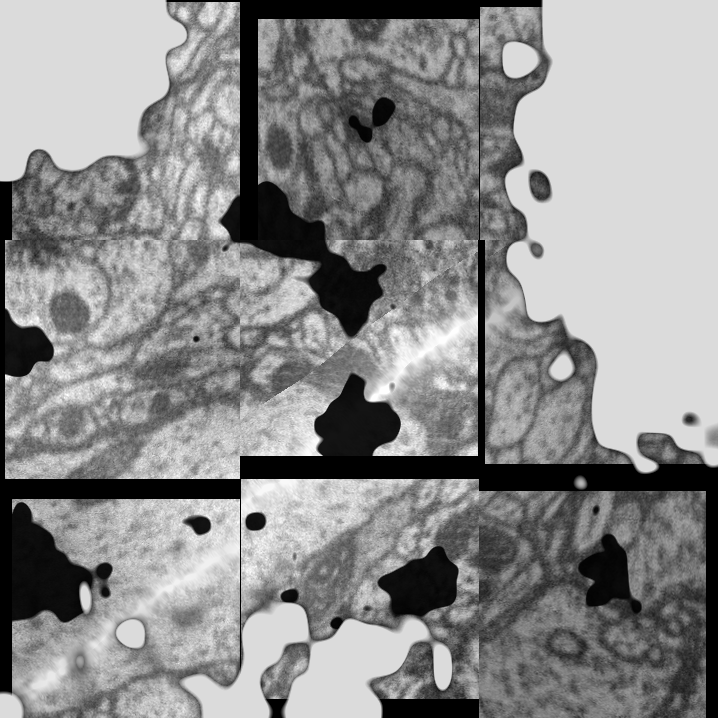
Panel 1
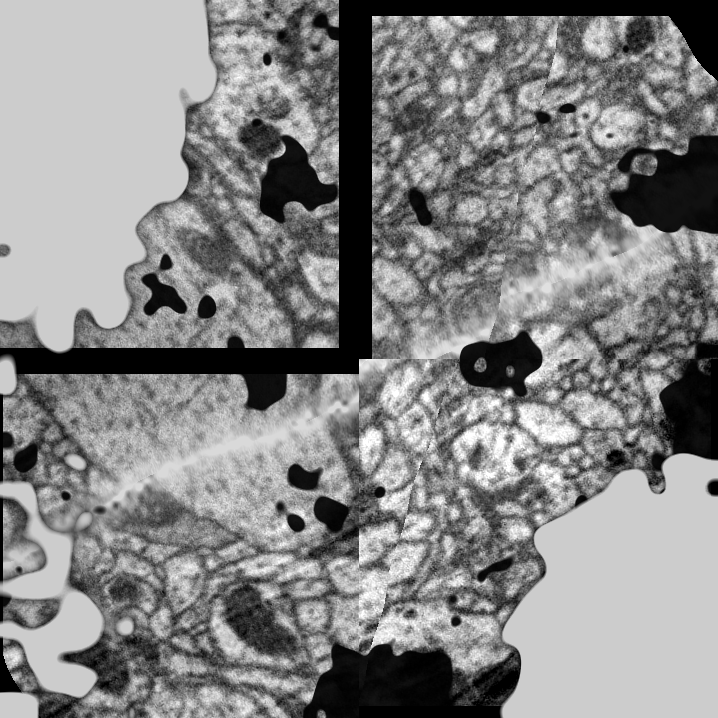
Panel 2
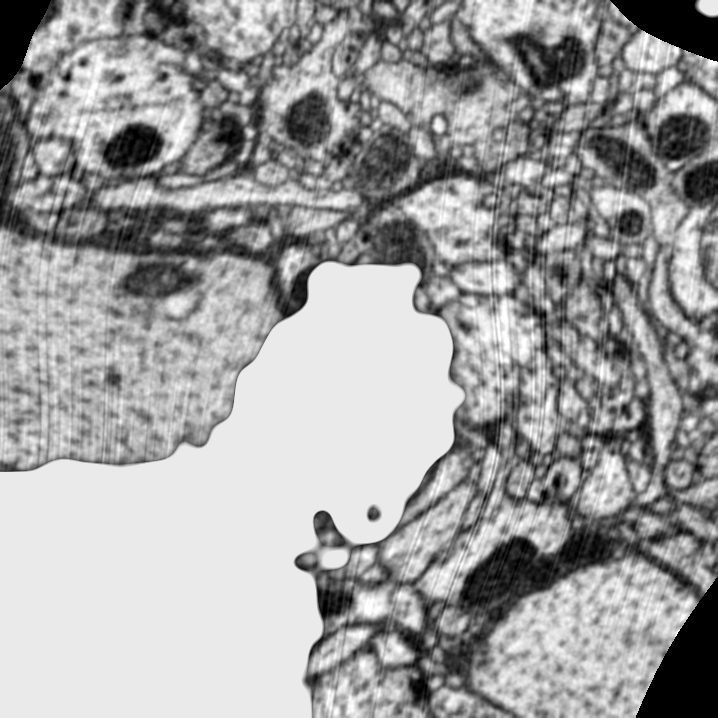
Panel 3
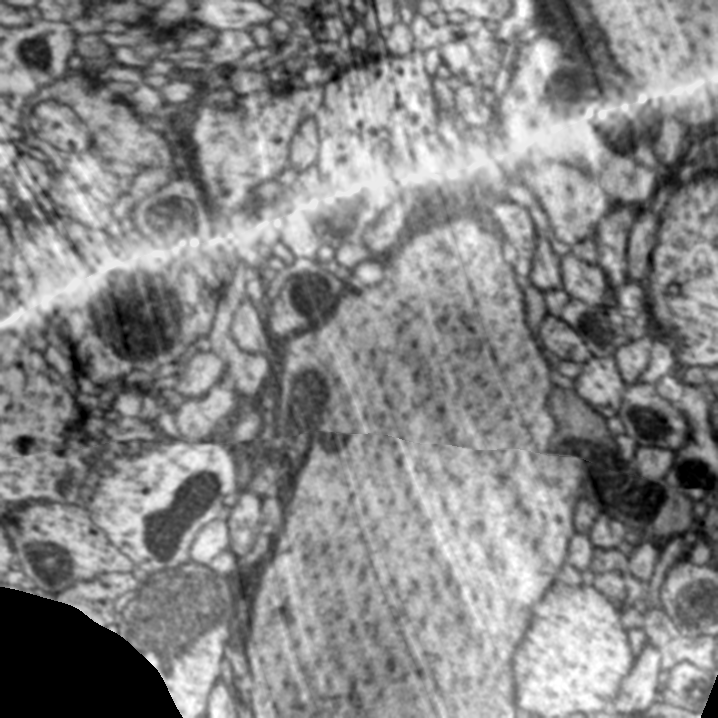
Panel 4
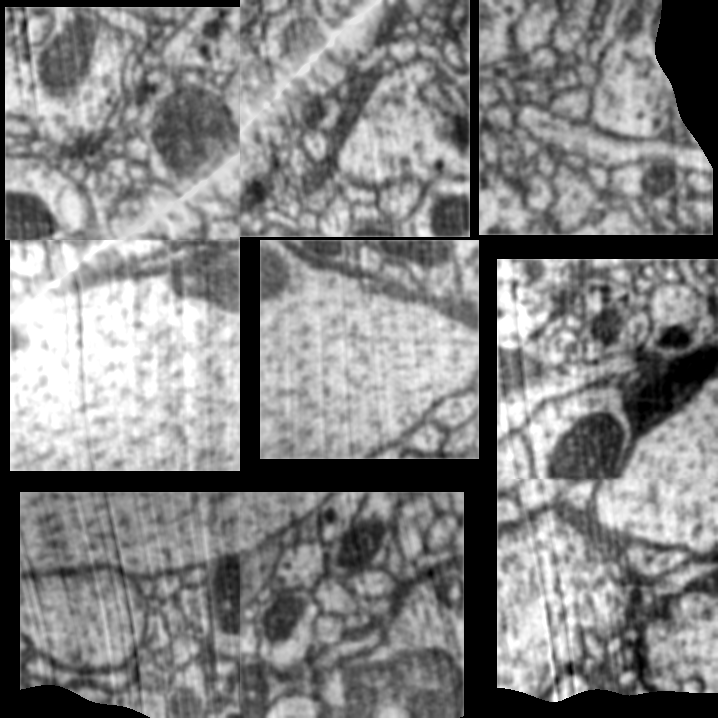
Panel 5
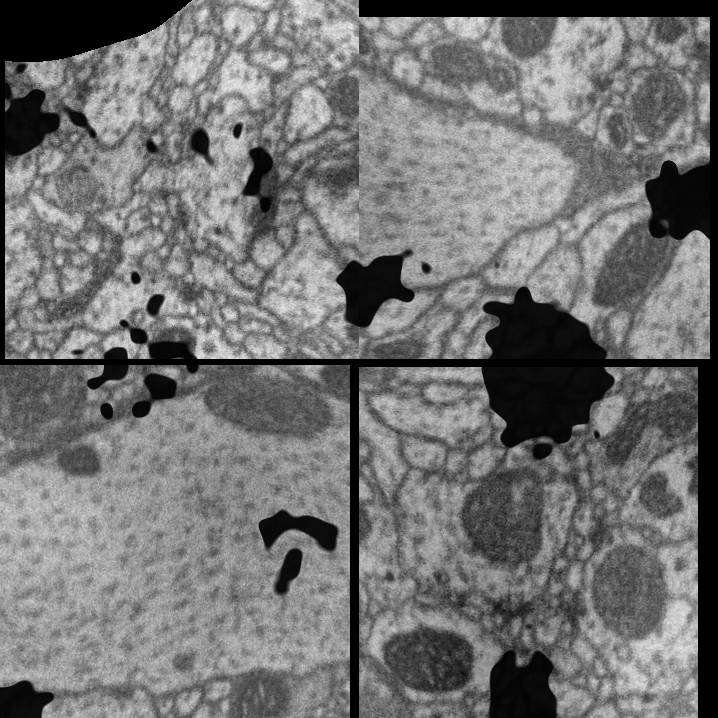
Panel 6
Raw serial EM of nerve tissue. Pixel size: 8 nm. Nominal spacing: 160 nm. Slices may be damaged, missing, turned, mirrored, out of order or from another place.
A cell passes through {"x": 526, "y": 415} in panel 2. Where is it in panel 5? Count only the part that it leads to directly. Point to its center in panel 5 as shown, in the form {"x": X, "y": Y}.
{"x": 395, "y": 202}

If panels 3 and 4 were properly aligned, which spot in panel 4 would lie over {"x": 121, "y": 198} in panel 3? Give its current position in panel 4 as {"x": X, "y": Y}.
{"x": 253, "y": 486}

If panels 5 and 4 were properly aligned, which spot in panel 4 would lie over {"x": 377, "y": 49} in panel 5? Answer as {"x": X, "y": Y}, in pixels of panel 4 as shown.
{"x": 155, "y": 127}

